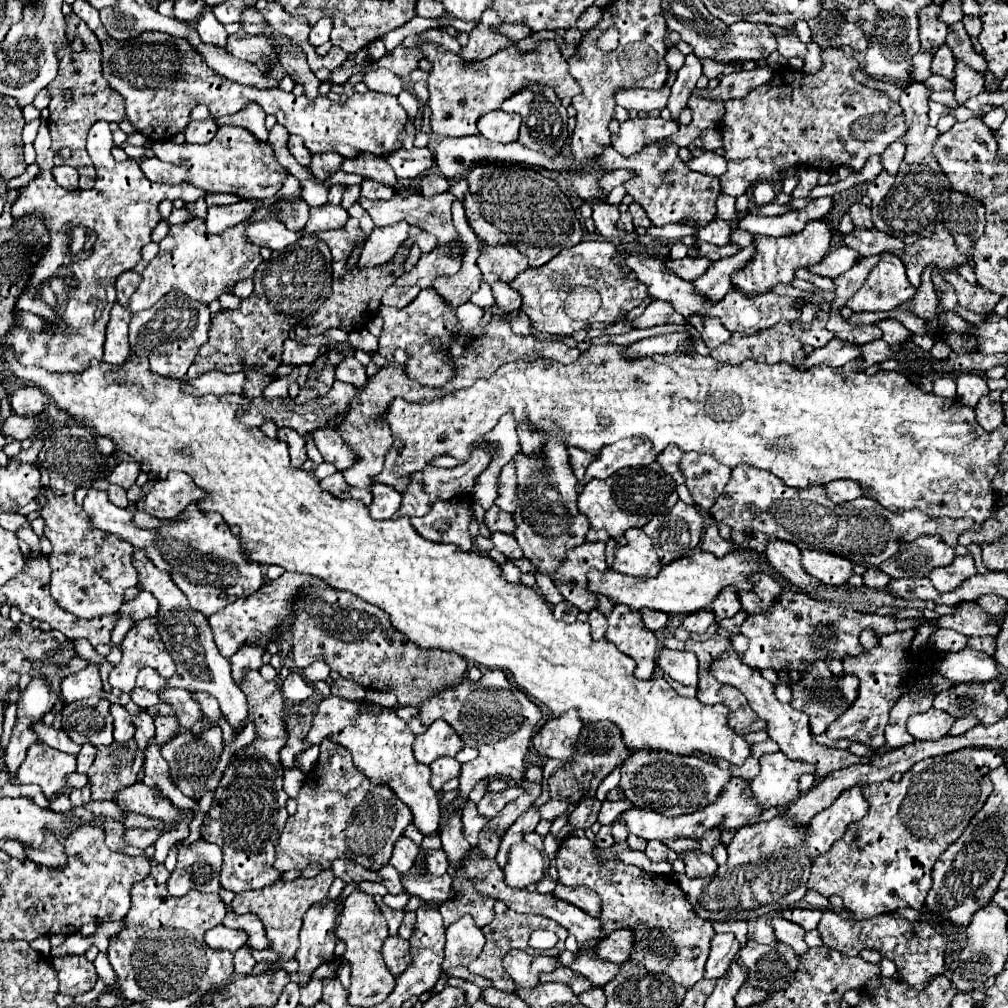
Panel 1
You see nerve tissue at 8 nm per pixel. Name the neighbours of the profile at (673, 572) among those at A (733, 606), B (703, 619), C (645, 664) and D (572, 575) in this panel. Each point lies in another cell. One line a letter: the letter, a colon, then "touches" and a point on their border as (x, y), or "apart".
A: touches (720, 592)
B: touches (697, 610)
C: touches (628, 607)
D: touches (587, 579)

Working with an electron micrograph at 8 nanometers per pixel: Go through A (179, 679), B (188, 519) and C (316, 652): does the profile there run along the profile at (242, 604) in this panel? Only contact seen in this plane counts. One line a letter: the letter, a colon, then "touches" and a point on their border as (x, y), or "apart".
A: touches (214, 641)
B: touches (252, 593)
C: touches (297, 592)

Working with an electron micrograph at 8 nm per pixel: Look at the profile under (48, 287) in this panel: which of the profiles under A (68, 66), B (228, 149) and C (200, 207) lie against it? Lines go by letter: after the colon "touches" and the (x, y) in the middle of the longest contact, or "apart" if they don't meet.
A: touches (90, 127)
B: touches (196, 186)
C: touches (195, 200)

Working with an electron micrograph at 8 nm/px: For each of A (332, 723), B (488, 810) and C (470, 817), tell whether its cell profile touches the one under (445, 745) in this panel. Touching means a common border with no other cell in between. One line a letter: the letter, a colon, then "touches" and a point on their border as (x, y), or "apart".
A: touches (414, 753)
B: apart
C: apart

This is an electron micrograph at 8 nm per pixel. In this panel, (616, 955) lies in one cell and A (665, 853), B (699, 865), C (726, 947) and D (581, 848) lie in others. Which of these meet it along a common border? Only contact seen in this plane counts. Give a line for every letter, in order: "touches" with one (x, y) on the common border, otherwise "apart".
A: apart
B: apart
C: apart
D: touches (633, 940)

